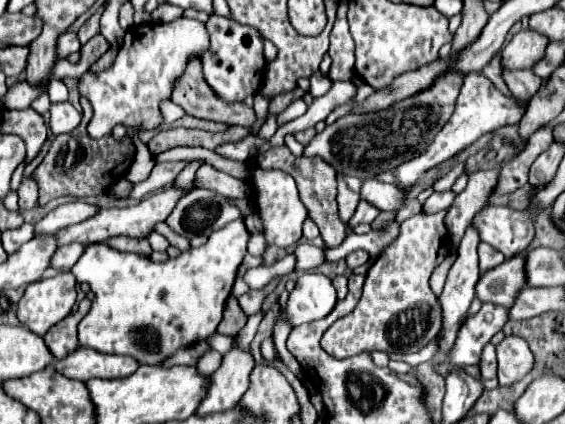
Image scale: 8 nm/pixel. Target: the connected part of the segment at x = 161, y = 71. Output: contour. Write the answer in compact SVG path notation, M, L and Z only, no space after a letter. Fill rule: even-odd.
M177 18L169 24L145 22L133 26L125 32L119 54L109 70L99 74L83 74L79 90L89 98L93 106L93 118L89 122L89 136L101 138L111 134L115 124L125 126L143 126L147 130L157 128L163 118L159 114L159 102L171 96L173 82L181 76L189 56L199 58L201 52L209 46L209 34L205 24L199 20Z

